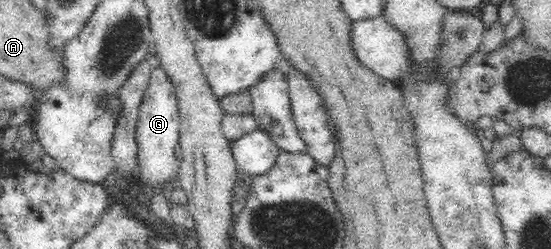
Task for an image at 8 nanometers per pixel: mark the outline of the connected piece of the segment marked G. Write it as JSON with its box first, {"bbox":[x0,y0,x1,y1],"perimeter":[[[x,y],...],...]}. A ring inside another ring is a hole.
{"bbox":[135,65,180,188],"perimeter":[[[162,65],[152,68],[150,82],[146,88],[140,102],[138,110],[137,130],[135,132],[138,148],[136,157],[142,181],[148,187],[164,188],[166,182],[178,182],[179,160],[175,156],[176,145],[179,144],[180,128],[179,107],[177,95],[175,94],[175,85],[169,78],[169,73]]]}

